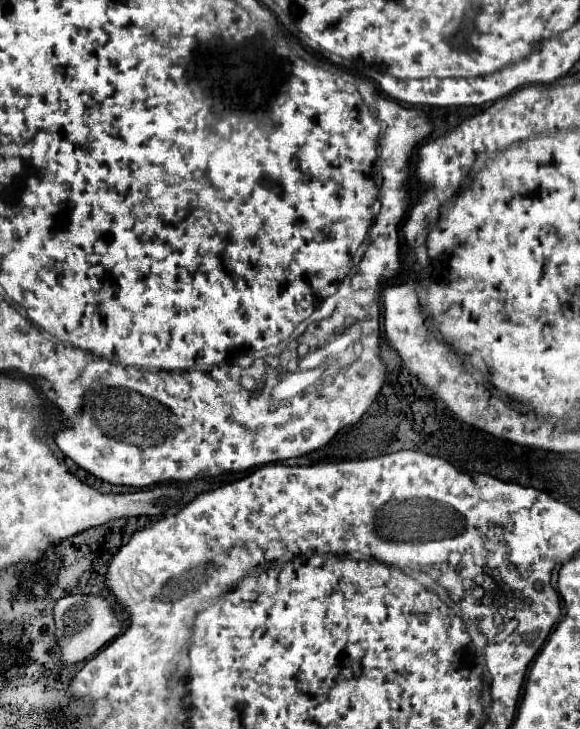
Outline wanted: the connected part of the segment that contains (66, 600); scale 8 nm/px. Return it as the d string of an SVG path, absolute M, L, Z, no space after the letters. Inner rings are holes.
M69 595L57 601L53 609L55 627L57 627L57 645L61 647L61 663L75 665L91 655L95 655L101 647L105 647L115 635L121 633L123 615L115 611L103 597L93 595Z

